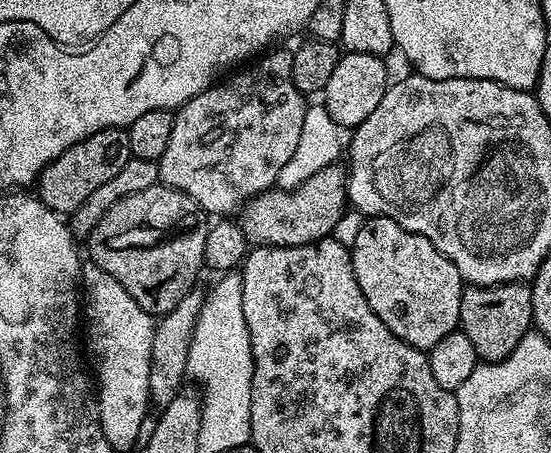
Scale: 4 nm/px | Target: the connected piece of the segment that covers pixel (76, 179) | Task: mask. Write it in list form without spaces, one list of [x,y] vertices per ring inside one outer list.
[[[123,128],[100,129],[100,133],[92,133],[92,137],[60,153],[60,157],[53,159],[39,173],[36,180],[37,198],[48,209],[57,211],[63,217],[69,216],[76,209],[80,209],[80,205],[84,205],[84,201],[88,201],[88,197],[92,197],[92,193],[100,189],[100,185],[108,185],[108,180],[116,177],[116,173],[120,173],[120,169],[128,165],[131,157],[128,137]]]

